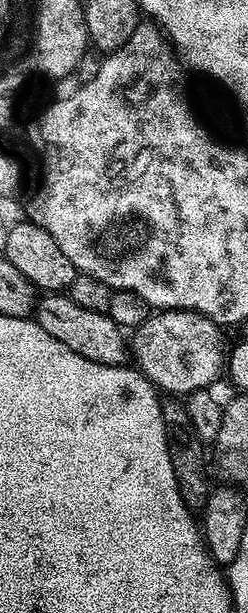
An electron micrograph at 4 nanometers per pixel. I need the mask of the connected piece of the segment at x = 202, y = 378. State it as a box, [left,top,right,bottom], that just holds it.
[132,309,224,395]

